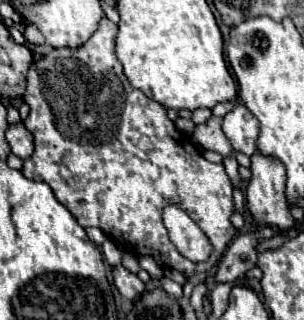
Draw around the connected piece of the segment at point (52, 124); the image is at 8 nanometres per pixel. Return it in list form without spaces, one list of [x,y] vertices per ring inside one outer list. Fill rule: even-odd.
[[[103,17],[95,35],[83,47],[53,49],[31,65],[23,101],[31,109],[29,117],[25,119],[25,127],[33,135],[35,153],[25,161],[23,175],[33,181],[45,181],[55,191],[59,203],[63,203],[75,215],[81,227],[99,227],[125,251],[141,257],[151,255],[165,269],[173,267],[181,273],[199,277],[217,265],[229,241],[237,233],[229,221],[233,213],[233,185],[221,163],[209,163],[201,151],[197,151],[189,139],[175,129],[163,105],[147,99],[139,89],[133,89],[127,83],[123,67],[115,57],[115,37],[117,25]],[[143,137],[149,139],[149,149],[141,147]],[[167,205],[177,205],[187,211],[187,215],[209,237],[213,253],[207,261],[189,261],[169,241],[163,223],[163,209]]]

